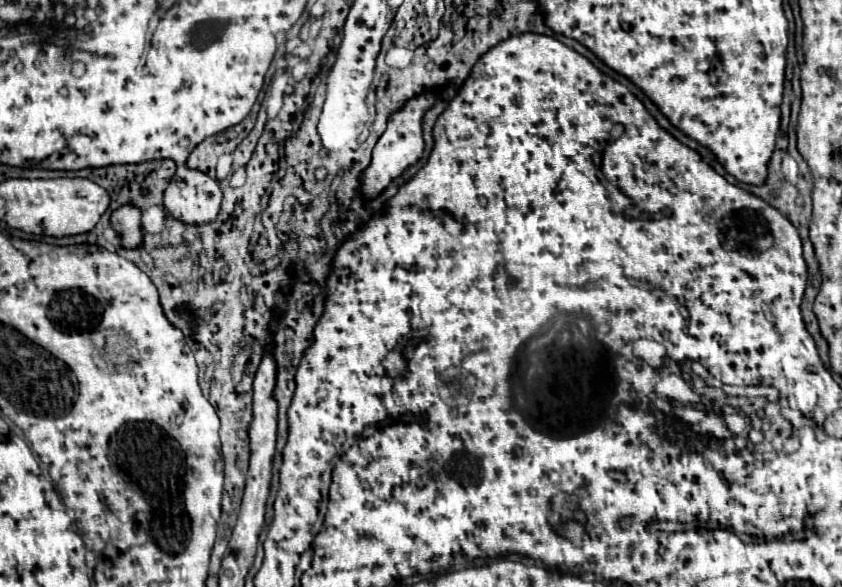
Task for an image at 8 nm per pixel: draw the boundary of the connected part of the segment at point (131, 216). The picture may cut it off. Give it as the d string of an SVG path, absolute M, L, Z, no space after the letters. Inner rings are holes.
M123 205L117 211L113 211L111 225L121 235L123 247L133 249L133 247L141 245L143 229L139 225L139 219L141 219L141 211L137 207L133 207L133 205ZM137 239L139 239L139 243L137 243Z

